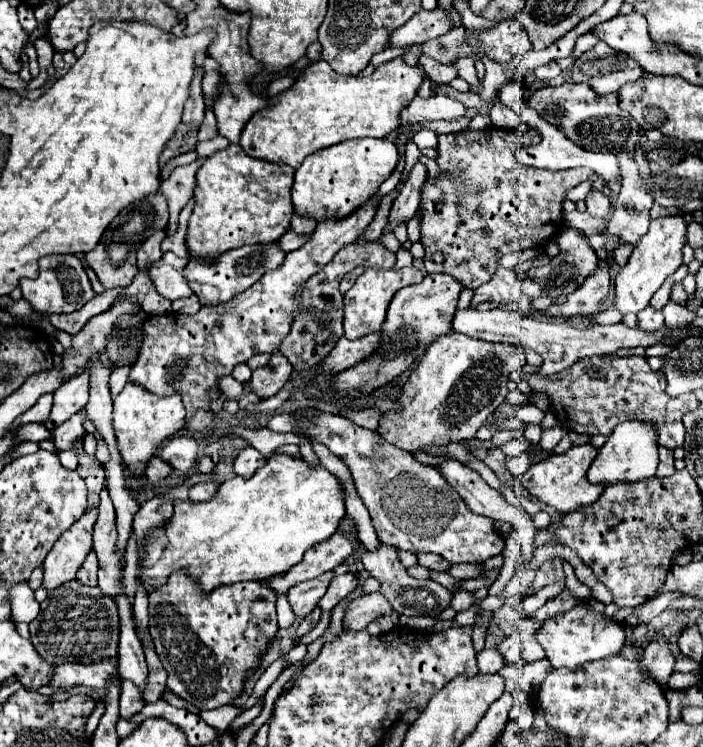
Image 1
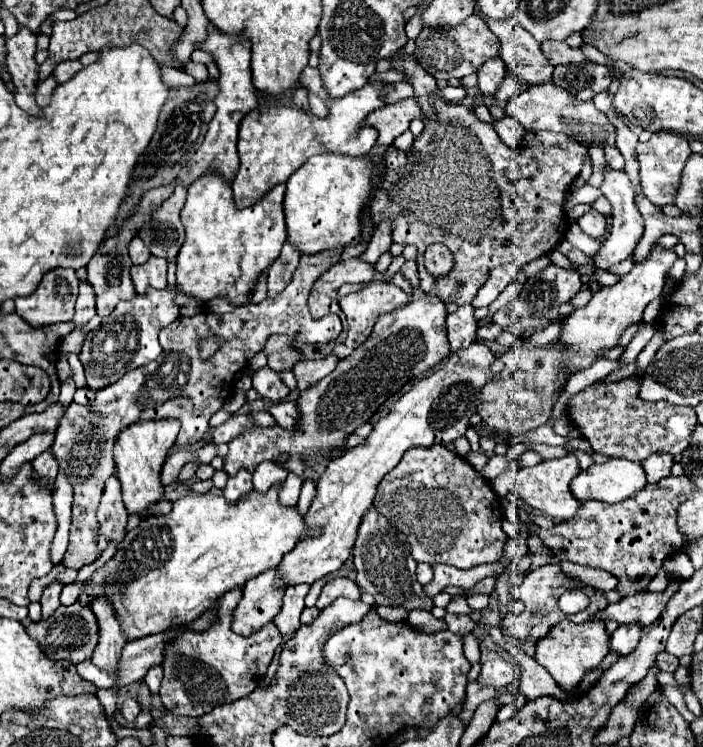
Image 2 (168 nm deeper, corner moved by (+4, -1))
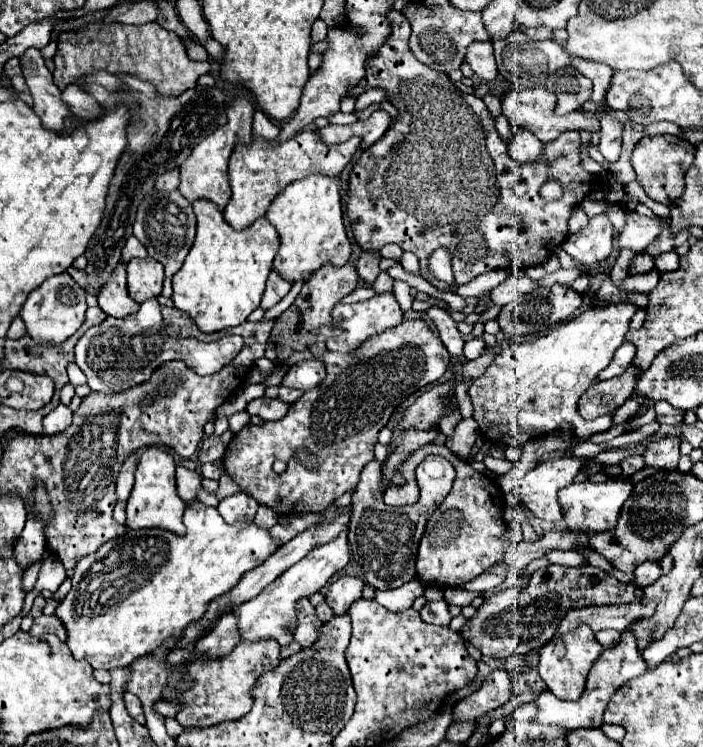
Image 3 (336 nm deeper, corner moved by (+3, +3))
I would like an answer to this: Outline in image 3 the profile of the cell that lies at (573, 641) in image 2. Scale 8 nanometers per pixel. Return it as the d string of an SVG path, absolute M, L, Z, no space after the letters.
M579 626L573 634L567 634L565 638L553 638L541 648L537 670L543 682L547 684L549 692L553 692L557 698L579 700L585 690L587 674L593 668L595 660L601 656L601 652L603 652L603 646L597 642L595 634L591 630L585 630L585 626Z

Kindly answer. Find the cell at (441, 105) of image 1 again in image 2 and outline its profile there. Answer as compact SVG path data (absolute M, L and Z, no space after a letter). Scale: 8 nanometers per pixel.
M404 98L396 104L388 104L374 110L368 116L368 124L378 130L378 144L392 144L400 134L404 134L414 118L424 118L424 112L416 98Z

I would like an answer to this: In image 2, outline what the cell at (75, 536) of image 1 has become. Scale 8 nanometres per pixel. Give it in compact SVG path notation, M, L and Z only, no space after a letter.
M52 582L44 588L44 594L42 594L42 618L48 618L58 606L60 606L60 592L62 592L64 584L62 582Z

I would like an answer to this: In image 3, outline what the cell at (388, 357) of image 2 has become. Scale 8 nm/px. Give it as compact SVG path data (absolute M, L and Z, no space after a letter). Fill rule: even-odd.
M417 318L365 340L355 352L325 352L321 360L327 376L313 390L315 398L305 392L281 420L265 422L263 426L247 424L233 436L223 456L227 476L259 504L273 508L277 516L321 512L341 494L355 488L363 466L373 458L379 430L387 426L391 414L407 396L443 378L449 366L449 352L427 326L427 320ZM299 450L315 454L317 466L303 466L295 456ZM275 460L287 462L283 474L273 472Z

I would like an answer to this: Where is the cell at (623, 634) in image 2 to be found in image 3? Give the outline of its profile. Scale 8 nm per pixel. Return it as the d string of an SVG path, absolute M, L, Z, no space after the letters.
M623 634L621 636L621 644L615 648L609 648L601 654L601 658L595 662L593 670L589 672L589 682L585 688L585 694L577 700L577 702L569 702L569 700L559 700L557 696L549 694L549 692L541 692L533 704L537 706L537 714L533 716L533 722L537 724L557 724L563 728L599 728L603 724L603 712L605 706L609 702L609 698L615 694L615 690L625 684L629 678L641 676L647 672L647 666L641 658L641 654L637 652L637 646L633 646L633 634Z

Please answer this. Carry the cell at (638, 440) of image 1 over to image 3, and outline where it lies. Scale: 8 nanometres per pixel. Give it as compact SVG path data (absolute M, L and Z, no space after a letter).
M615 476L607 482L585 480L585 482L573 482L571 486L559 490L557 500L559 500L563 518L565 518L569 530L585 532L585 534L601 534L601 532L615 530L621 506L629 498L631 490L633 490L633 484L625 476Z

